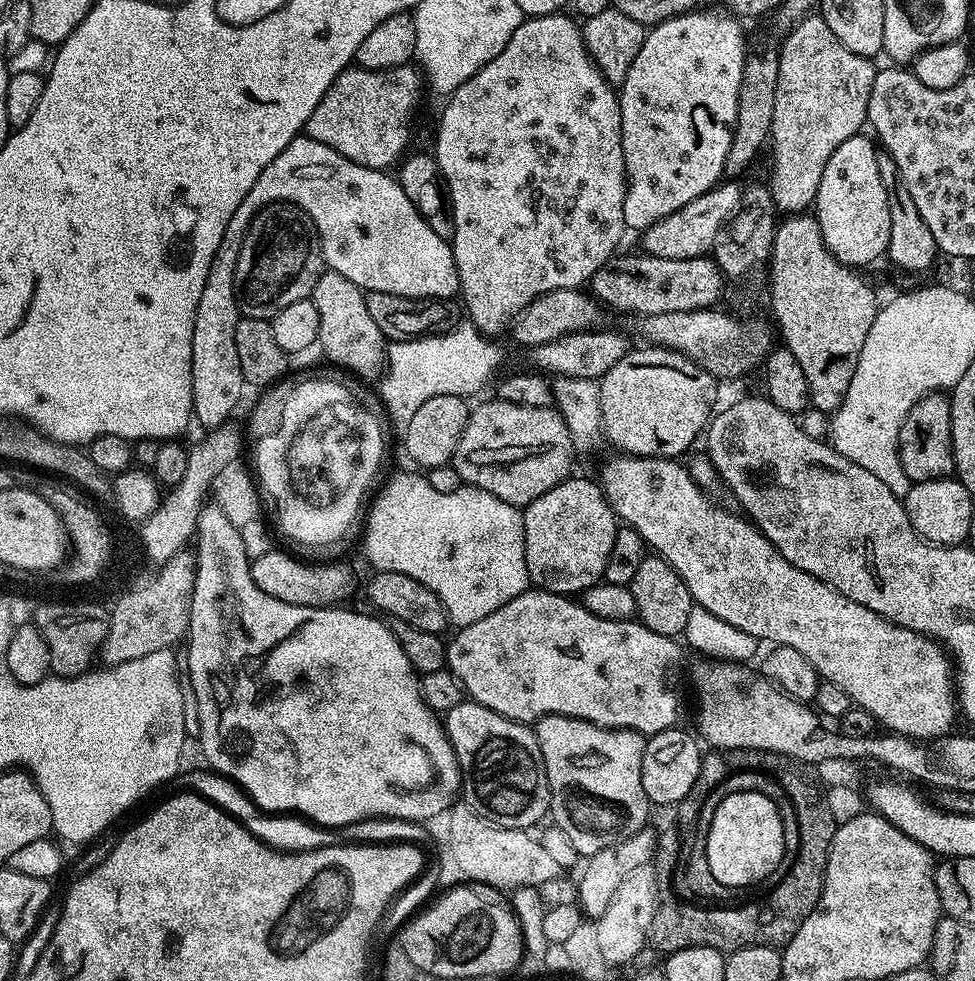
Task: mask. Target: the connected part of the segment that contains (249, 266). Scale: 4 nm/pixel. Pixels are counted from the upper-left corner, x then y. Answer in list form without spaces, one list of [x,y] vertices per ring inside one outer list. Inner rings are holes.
[[[267,204],[248,225],[236,259],[241,317],[271,321],[282,306],[309,299],[325,268],[324,256],[320,253],[320,235],[308,214],[297,204]]]

